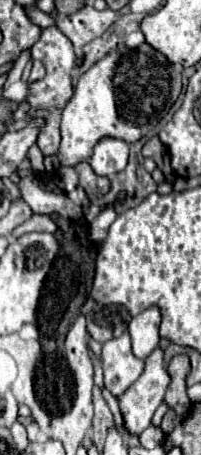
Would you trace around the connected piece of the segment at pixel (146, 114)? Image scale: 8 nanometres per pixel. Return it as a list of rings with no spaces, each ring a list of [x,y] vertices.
[[[150,44],[134,50],[112,50],[84,72],[74,88],[74,96],[66,104],[60,122],[60,150],[62,166],[76,166],[92,156],[96,142],[102,138],[118,138],[128,144],[148,136],[158,120],[172,108],[182,92],[182,74],[164,54]]]

